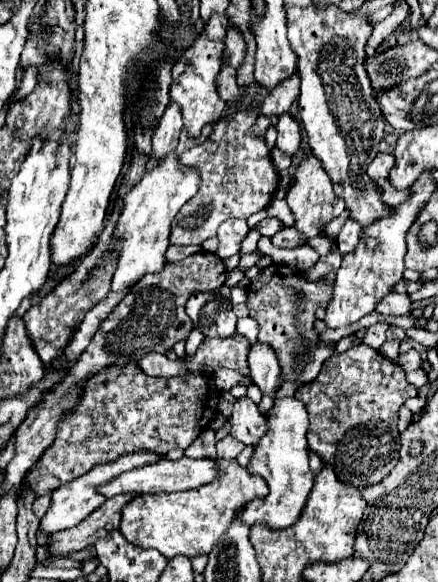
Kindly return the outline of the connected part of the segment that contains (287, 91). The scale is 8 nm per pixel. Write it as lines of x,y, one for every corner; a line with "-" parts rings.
296,73
296,77
284,81
284,85
280,85
280,89
272,89
272,93
268,93
268,97
260,105
262,115
280,117
280,115
288,113
292,103
298,99
298,93
300,93
300,77

